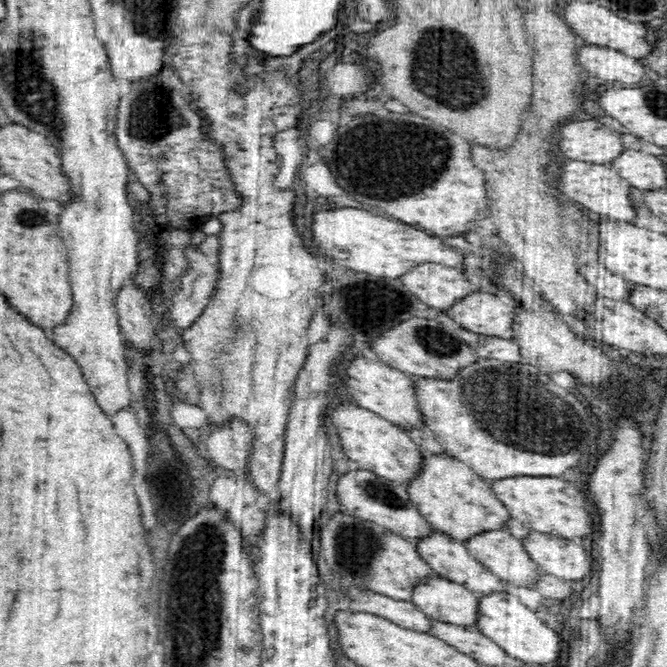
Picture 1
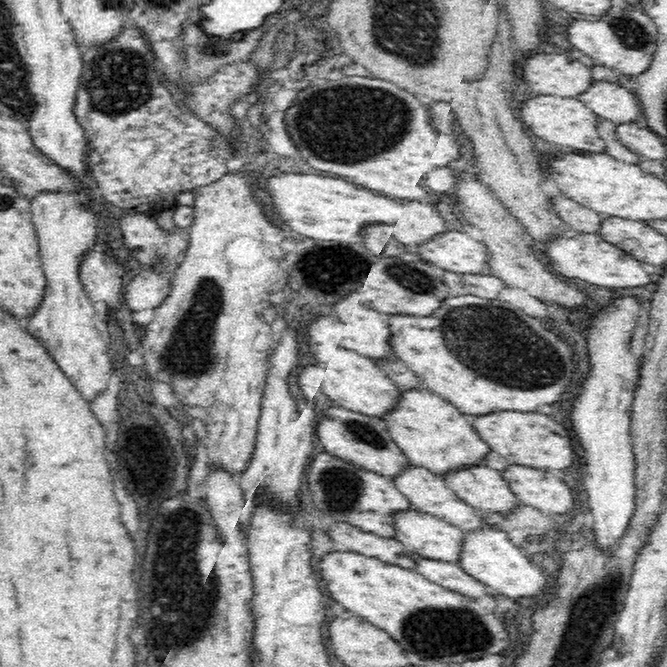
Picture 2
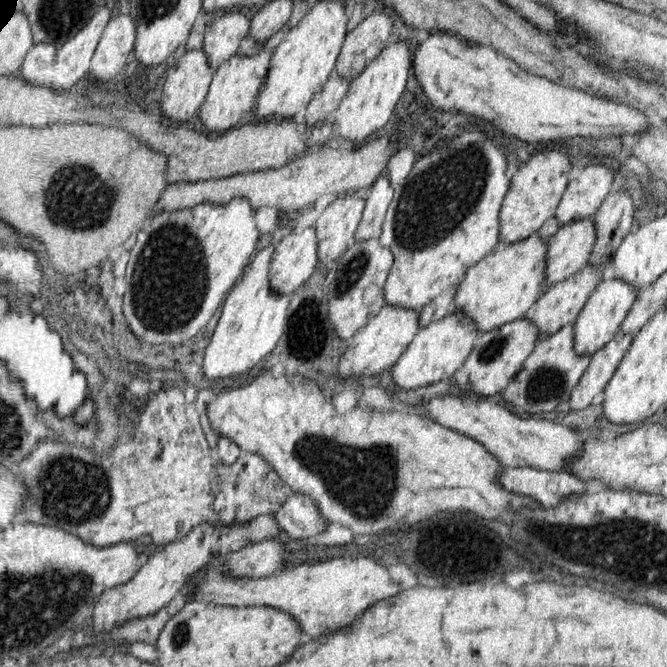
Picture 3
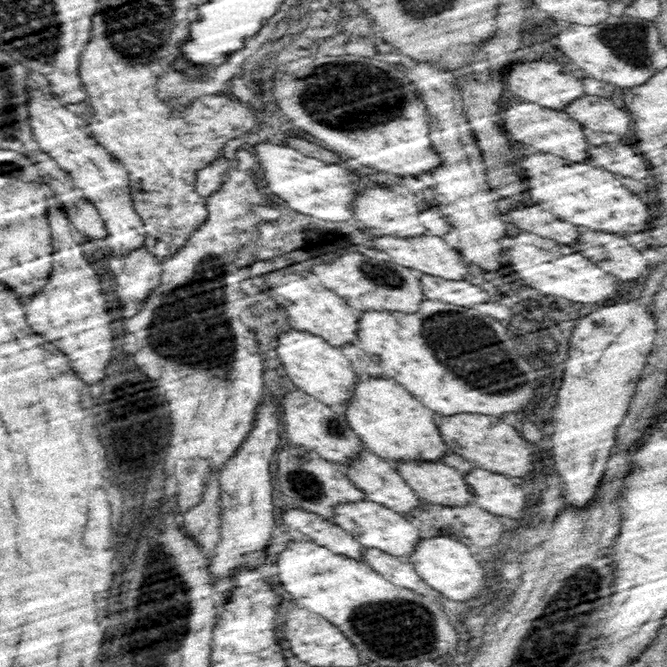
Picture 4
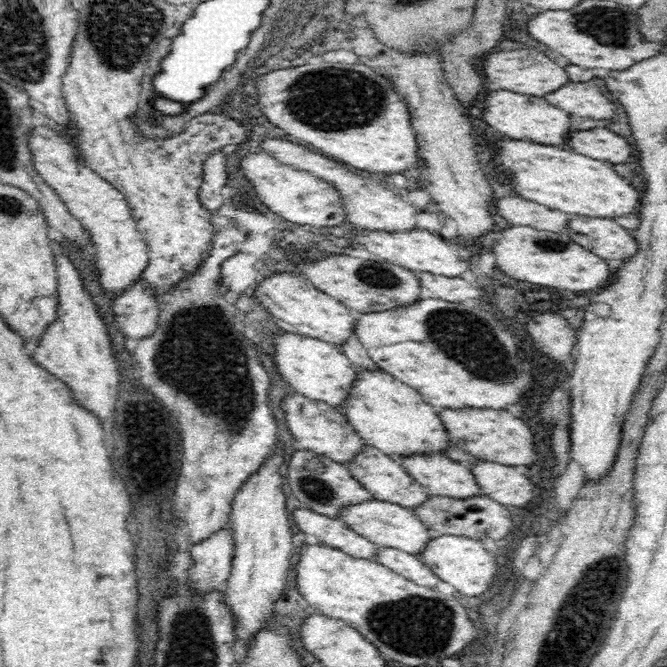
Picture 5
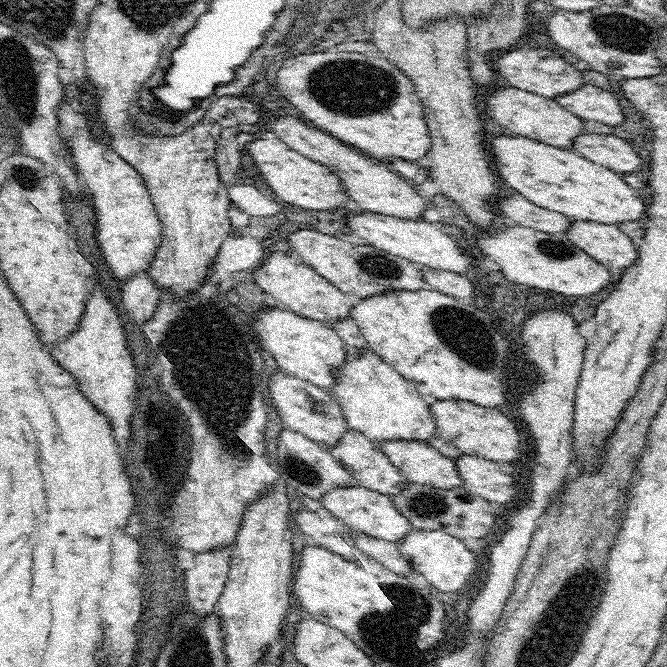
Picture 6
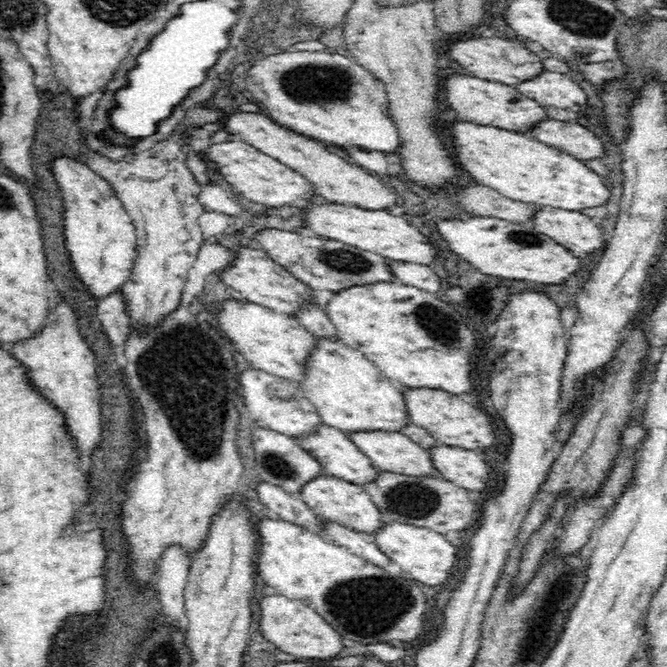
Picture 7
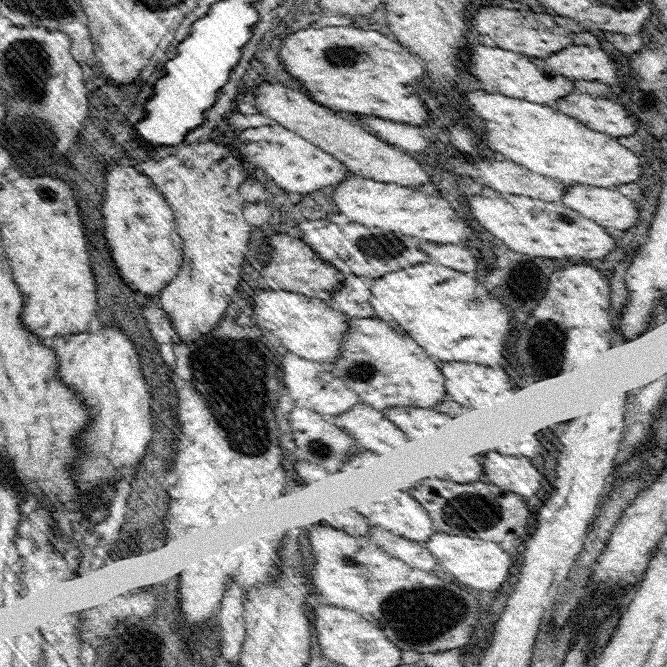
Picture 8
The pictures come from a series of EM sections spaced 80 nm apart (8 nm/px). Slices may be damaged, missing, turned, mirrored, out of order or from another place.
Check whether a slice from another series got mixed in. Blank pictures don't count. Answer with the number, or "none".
none

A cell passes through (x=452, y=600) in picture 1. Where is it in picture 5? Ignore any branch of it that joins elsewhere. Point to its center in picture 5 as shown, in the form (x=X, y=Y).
(x=387, y=525)

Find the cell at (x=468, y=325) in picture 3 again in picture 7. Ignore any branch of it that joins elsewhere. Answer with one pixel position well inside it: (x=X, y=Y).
(x=277, y=344)

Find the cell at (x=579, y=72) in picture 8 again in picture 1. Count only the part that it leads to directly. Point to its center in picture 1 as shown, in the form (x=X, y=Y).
(x=649, y=173)

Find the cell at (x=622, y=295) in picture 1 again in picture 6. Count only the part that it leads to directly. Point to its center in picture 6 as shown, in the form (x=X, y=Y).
(x=517, y=207)

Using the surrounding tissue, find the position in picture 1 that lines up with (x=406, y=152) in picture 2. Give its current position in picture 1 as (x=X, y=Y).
(x=439, y=187)

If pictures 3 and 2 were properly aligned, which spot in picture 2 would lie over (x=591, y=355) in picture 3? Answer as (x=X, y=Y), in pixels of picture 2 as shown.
(x=373, y=525)

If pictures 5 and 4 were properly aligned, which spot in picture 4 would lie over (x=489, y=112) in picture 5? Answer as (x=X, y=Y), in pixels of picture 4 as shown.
(x=497, y=115)

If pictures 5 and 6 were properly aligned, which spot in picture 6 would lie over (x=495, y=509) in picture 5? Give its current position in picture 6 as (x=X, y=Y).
(x=486, y=511)

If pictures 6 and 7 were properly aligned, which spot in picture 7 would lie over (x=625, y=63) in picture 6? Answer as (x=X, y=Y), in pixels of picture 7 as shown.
(x=594, y=52)

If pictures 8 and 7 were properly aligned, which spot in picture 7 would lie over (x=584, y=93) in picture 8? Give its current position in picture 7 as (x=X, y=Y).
(x=544, y=115)

